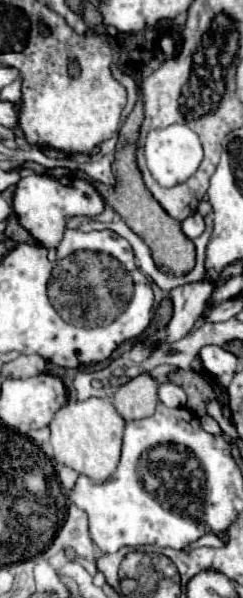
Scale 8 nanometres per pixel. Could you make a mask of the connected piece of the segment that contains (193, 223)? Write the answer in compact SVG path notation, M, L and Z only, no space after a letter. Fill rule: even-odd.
M195 212L193 216L189 216L187 220L181 222L181 228L183 228L183 234L191 240L195 240L203 230L205 230L205 224L203 224L203 216L199 212Z

